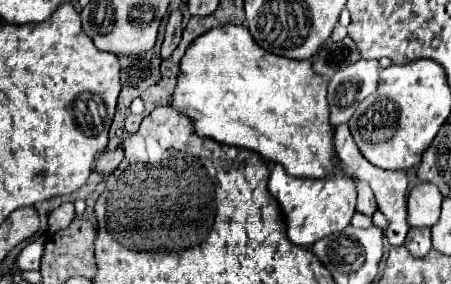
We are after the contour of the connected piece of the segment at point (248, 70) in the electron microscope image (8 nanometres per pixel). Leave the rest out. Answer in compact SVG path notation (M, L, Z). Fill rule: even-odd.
M225 24L225 26L217 26L213 30L207 30L205 34L197 36L197 40L191 42L189 50L185 52L185 56L181 58L181 64L179 64L179 72L177 72L177 86L171 94L171 108L175 108L177 112L185 114L191 122L193 122L193 128L199 136L207 136L207 138L213 138L221 144L227 144L227 146L239 146L239 148L247 148L247 150L253 150L257 154L261 154L265 160L271 160L271 162L279 162L283 164L285 172L291 174L291 176L299 176L299 178L323 178L329 170L335 168L335 164L339 164L339 160L335 158L333 154L333 126L329 124L329 106L327 106L327 82L313 72L311 68L311 60L289 60L289 58L283 58L283 56L277 56L277 54L269 54L267 50L263 50L249 34L247 26L235 26L235 24Z

